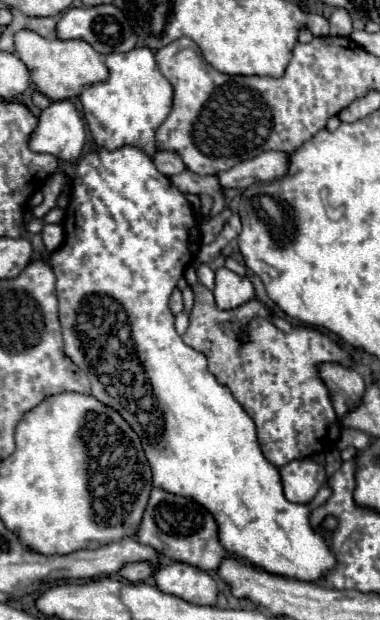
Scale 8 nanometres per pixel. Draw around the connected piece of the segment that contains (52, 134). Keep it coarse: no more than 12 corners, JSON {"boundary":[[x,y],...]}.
{"boundary":[[70,100],[52,102],[28,138],[32,152],[82,156],[86,128]]}

